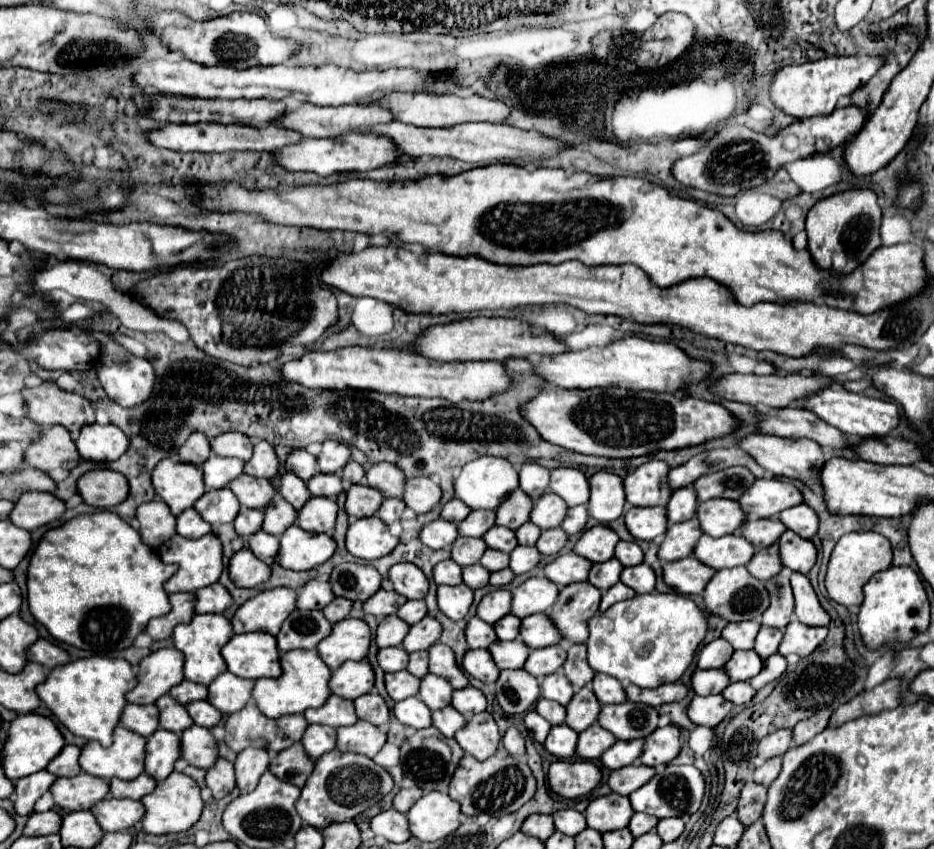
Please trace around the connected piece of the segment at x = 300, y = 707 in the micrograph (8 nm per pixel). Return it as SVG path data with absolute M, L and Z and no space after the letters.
M291 650L289 654L281 654L281 668L283 674L279 678L261 678L255 680L253 686L253 700L257 708L267 718L279 718L283 714L301 714L307 708L323 706L329 698L329 676L331 670L325 666L325 662L317 656L317 650Z

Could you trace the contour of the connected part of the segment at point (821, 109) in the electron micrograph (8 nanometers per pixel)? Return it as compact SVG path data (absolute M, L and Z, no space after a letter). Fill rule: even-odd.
M827 56L801 66L785 66L773 74L769 82L769 98L781 112L797 120L829 114L835 110L837 100L865 84L877 72L881 62L883 60L877 56Z

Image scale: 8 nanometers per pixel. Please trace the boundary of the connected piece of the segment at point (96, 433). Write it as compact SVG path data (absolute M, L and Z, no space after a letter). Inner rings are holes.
M87 424L79 430L75 446L83 460L113 462L127 450L129 440L113 424Z

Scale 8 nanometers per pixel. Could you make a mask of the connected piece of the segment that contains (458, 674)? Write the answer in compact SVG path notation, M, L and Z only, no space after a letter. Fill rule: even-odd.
M435 642L429 650L429 672L445 678L451 682L453 688L465 688L467 686L467 676L465 672L457 666L453 650L441 642Z

